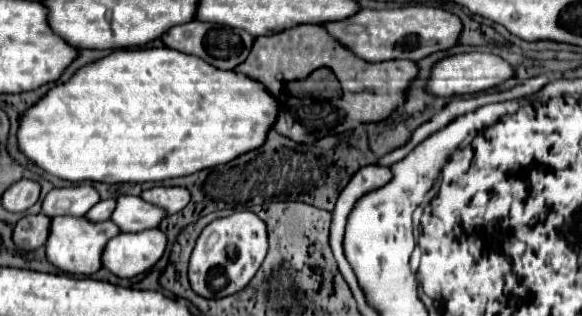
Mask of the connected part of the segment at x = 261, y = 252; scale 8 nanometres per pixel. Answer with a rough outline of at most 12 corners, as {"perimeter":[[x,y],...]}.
{"perimeter":[[250,210],[212,220],[188,278],[206,298],[242,290],[268,252]]}

